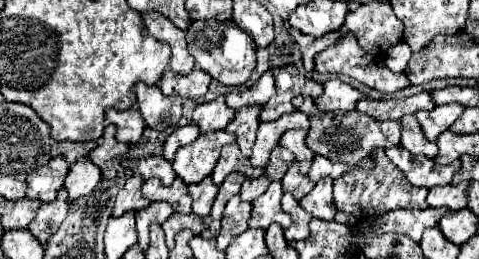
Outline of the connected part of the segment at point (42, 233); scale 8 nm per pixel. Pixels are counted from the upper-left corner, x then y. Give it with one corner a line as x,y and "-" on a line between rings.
63,187
57,193
57,199
51,203
41,203
37,217
29,223
29,231
41,241
45,243
63,223
65,215
69,211
69,199
67,199
67,189

